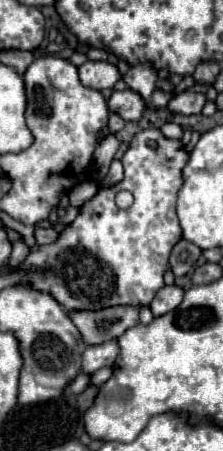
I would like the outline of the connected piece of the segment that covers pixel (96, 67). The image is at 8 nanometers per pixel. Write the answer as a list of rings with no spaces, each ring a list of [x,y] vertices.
[[[87,61],[79,67],[79,77],[81,83],[85,83],[85,87],[103,91],[103,89],[111,89],[121,79],[121,73],[109,61]]]

